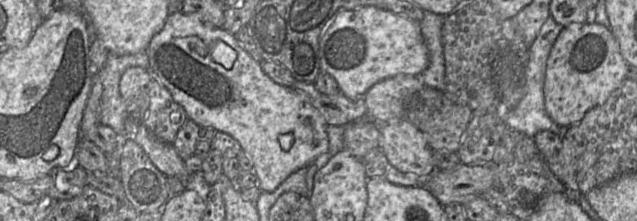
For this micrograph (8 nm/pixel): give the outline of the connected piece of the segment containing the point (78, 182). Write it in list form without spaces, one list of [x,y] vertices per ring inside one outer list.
[[[77,164],[69,168],[54,168],[49,174],[52,176],[52,184],[48,196],[55,200],[71,199],[87,185],[86,170]]]

